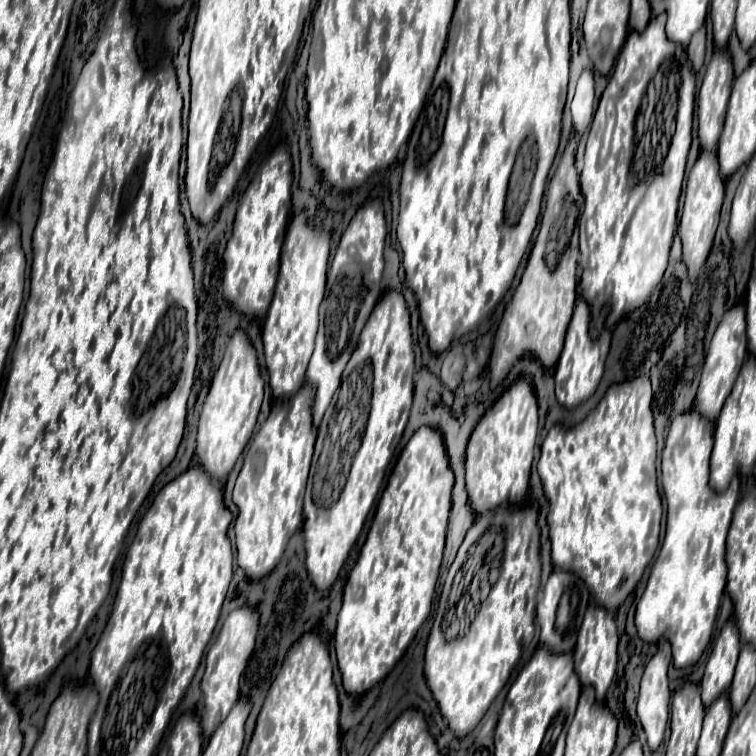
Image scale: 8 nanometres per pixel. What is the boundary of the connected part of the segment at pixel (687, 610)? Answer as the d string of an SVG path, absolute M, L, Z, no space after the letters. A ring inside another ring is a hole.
M698 413L676 415L670 421L670 433L666 447L662 451L662 485L668 501L668 519L666 519L666 537L658 551L658 557L652 565L650 579L644 595L636 607L636 629L644 643L658 643L660 639L672 645L674 665L678 669L694 665L704 649L708 647L720 607L720 599L726 587L726 535L730 529L732 513L740 497L740 481L734 479L726 493L714 493L708 487L708 465L712 453L714 425Z

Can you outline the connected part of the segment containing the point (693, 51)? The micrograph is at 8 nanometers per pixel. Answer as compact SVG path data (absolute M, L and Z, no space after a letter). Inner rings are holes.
M700 29L692 37L692 41L690 41L688 49L686 49L686 55L688 55L690 63L692 63L692 69L700 71L702 65L704 65L704 57L706 57L706 31L704 29Z

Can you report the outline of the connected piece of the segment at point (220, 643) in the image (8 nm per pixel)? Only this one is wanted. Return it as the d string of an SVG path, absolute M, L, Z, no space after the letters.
M240 607L228 615L224 627L208 651L206 671L202 677L202 695L204 695L204 713L202 713L202 731L204 737L210 737L216 727L228 717L230 709L240 697L240 677L248 665L248 657L254 651L254 641L258 633L258 613L252 607Z

